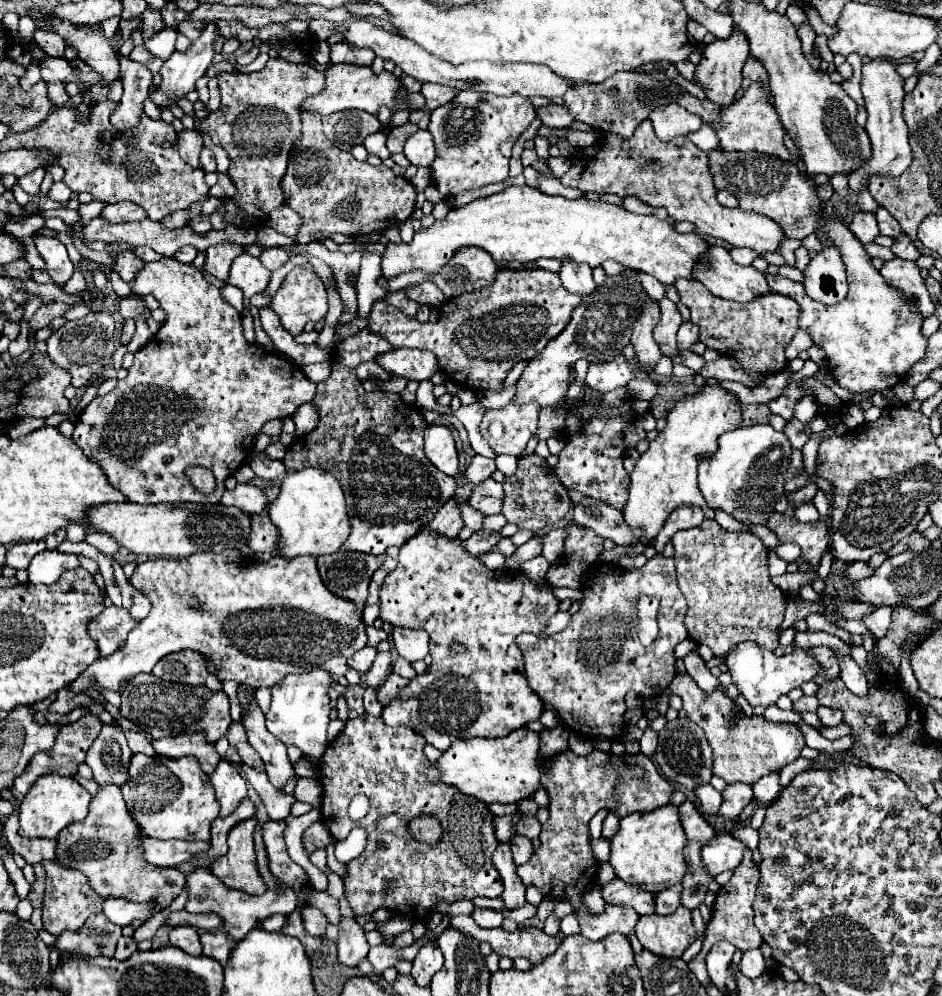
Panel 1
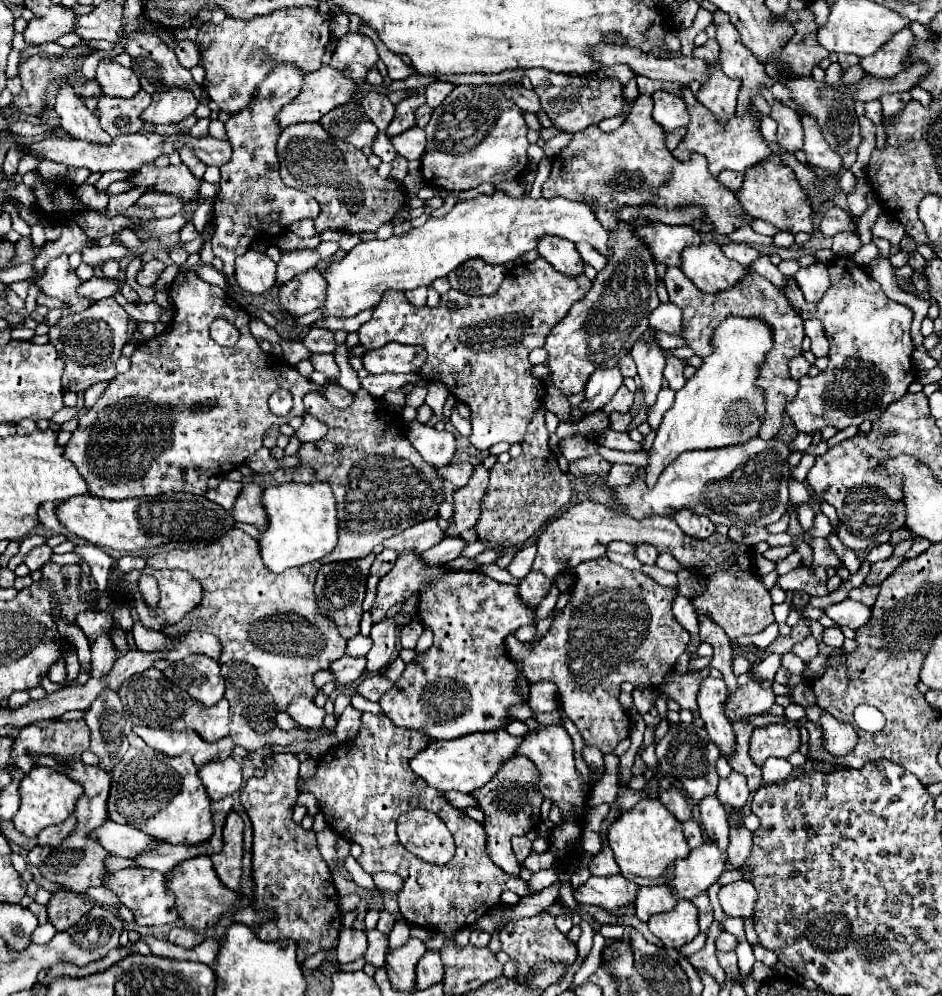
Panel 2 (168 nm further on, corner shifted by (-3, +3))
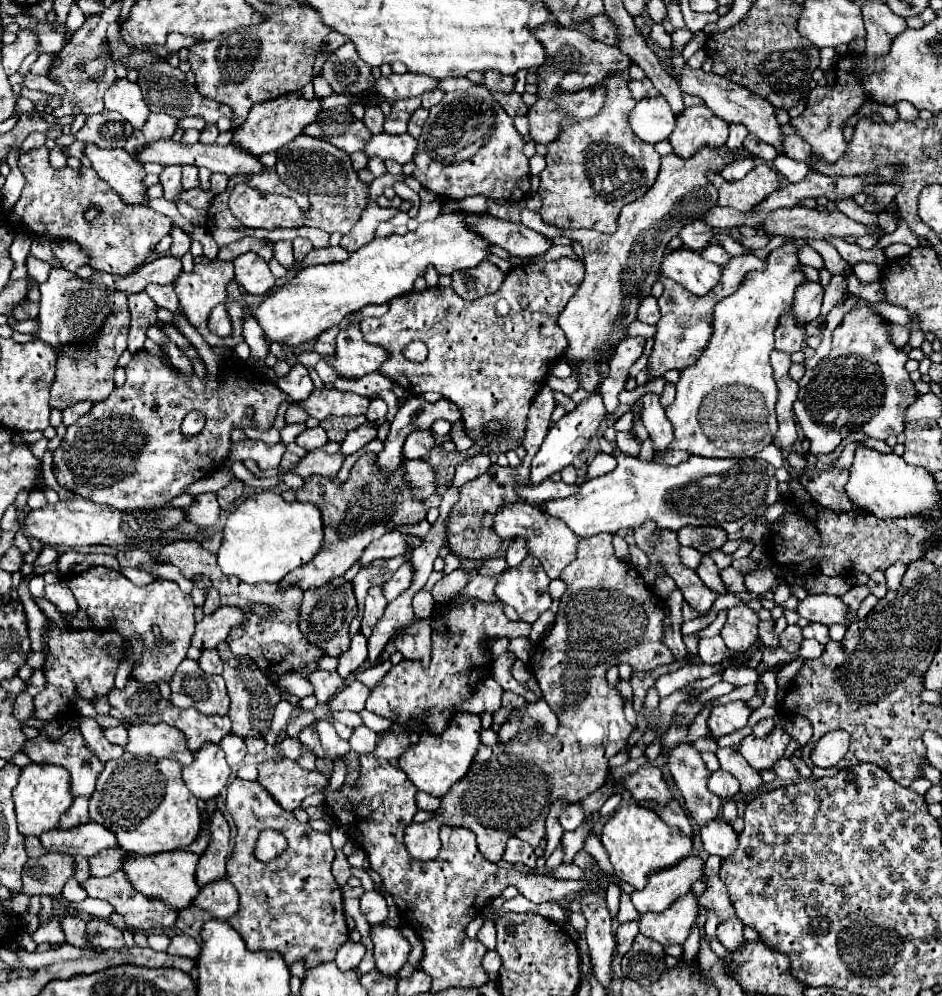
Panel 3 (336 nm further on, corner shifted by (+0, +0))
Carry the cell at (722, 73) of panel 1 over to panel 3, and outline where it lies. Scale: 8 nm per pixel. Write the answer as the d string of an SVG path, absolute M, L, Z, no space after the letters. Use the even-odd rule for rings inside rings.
M705 105L687 107L679 117L673 133L667 137L675 155L681 159L693 157L701 147L719 147L727 141L729 125L711 115Z

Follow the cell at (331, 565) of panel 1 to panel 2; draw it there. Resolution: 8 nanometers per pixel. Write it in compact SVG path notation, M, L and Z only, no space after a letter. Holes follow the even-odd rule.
M372 552L370 556L360 558L360 560L342 560L342 562L322 564L318 570L318 578L316 578L318 606L322 614L330 616L338 624L338 630L342 632L342 636L352 638L358 634L358 624L362 616L362 600L366 592L366 578L368 578L370 566L374 564L374 558L376 554Z

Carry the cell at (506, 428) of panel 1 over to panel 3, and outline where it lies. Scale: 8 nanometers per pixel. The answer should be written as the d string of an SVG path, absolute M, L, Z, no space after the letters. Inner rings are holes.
M559 257L551 263L527 261L509 271L503 287L497 293L479 297L475 301L459 297L451 287L429 287L425 291L411 291L411 295L403 295L403 299L393 299L387 315L379 319L363 319L361 333L367 343L381 345L387 351L387 361L379 367L379 373L403 387L407 395L419 397L427 391L437 391L445 399L459 403L459 407L463 407L463 425L471 439L479 439L477 431L483 423L487 423L487 419L503 419L503 423L511 423L511 431L507 431L507 435L503 437L523 439L529 405L539 393L539 387L545 385L549 377L549 367L559 361L567 347L567 337L559 329L557 319L567 305L567 299L575 295L575 287L579 287L581 281L583 265L569 257ZM521 295L529 299L527 309L519 305ZM501 299L509 305L509 311L505 315L497 313L495 309ZM411 341L423 341L427 345L429 355L423 363L413 363L405 359L403 347Z

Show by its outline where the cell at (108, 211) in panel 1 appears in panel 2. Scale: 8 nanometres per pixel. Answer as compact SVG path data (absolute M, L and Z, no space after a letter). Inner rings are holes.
M146 192L144 196L138 198L138 202L142 208L152 208L154 210L154 218L168 218L174 216L176 212L182 210L184 202L172 194L160 194L160 192Z

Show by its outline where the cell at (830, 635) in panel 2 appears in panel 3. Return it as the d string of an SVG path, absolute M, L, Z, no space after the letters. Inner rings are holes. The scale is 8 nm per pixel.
M809 623L805 629L803 629L803 637L805 639L817 639L819 643L829 643L829 629L827 625L821 625L821 623Z

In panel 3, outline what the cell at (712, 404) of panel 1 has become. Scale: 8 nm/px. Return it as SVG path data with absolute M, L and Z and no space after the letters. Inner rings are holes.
M785 239L785 245L777 247L767 257L767 267L763 271L749 271L749 275L743 279L739 289L719 301L713 311L713 335L699 355L699 359L685 367L681 371L679 381L675 383L677 397L675 401L665 409L669 421L675 429L675 439L669 445L669 449L687 449L693 455L701 457L715 457L715 459L743 459L743 457L755 457L763 447L771 445L775 431L777 431L777 385L773 381L773 369L769 363L769 353L773 351L773 331L779 325L779 319L793 307L795 289L807 283L805 273L799 269L799 257L797 247L793 243L795 239ZM705 399L715 399L709 407L705 407L705 431L699 423L699 409Z

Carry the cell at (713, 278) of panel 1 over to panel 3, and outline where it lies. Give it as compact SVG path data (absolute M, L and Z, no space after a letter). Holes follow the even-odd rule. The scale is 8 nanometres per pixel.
M685 247L671 251L659 269L659 277L669 277L683 285L693 295L707 295L715 283L719 283L721 267L709 263L697 251L687 251Z

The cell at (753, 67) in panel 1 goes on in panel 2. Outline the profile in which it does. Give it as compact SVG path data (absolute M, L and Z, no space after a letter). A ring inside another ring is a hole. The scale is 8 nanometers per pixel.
M762 90L762 96L766 98L766 102L772 108L770 116L778 122L778 134L776 134L778 136L778 142L786 150L790 150L790 152L798 150L802 146L802 142L804 142L802 122L800 122L798 112L792 110L792 108L786 108L782 102L774 100L774 96L770 94L770 90Z

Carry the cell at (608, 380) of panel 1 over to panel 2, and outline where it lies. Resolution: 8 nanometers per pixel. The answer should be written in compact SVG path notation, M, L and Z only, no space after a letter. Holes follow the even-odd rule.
M598 368L588 384L586 384L586 400L572 408L572 420L580 420L582 414L586 412L596 412L600 410L604 404L610 402L610 398L616 394L616 390L622 386L622 374L620 374L620 368Z

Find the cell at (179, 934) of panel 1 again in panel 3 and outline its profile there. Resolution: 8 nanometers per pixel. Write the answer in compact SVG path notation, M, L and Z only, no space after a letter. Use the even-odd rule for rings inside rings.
M175 935L171 939L171 945L167 949L169 955L179 955L179 957L189 957L189 959L197 959L199 955L199 945L195 943L195 939L187 937L187 935Z

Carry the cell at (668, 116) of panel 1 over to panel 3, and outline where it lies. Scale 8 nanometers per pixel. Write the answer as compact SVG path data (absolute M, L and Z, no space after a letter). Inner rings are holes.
M663 95L637 101L629 113L629 125L633 133L645 143L659 143L669 137L675 127L675 113L667 107Z

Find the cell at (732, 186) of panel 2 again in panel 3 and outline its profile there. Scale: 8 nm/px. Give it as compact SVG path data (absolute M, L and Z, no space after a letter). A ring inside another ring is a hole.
M737 157L723 167L721 177L727 181L737 181L737 179L743 179L753 167L755 167L755 161L751 157Z

